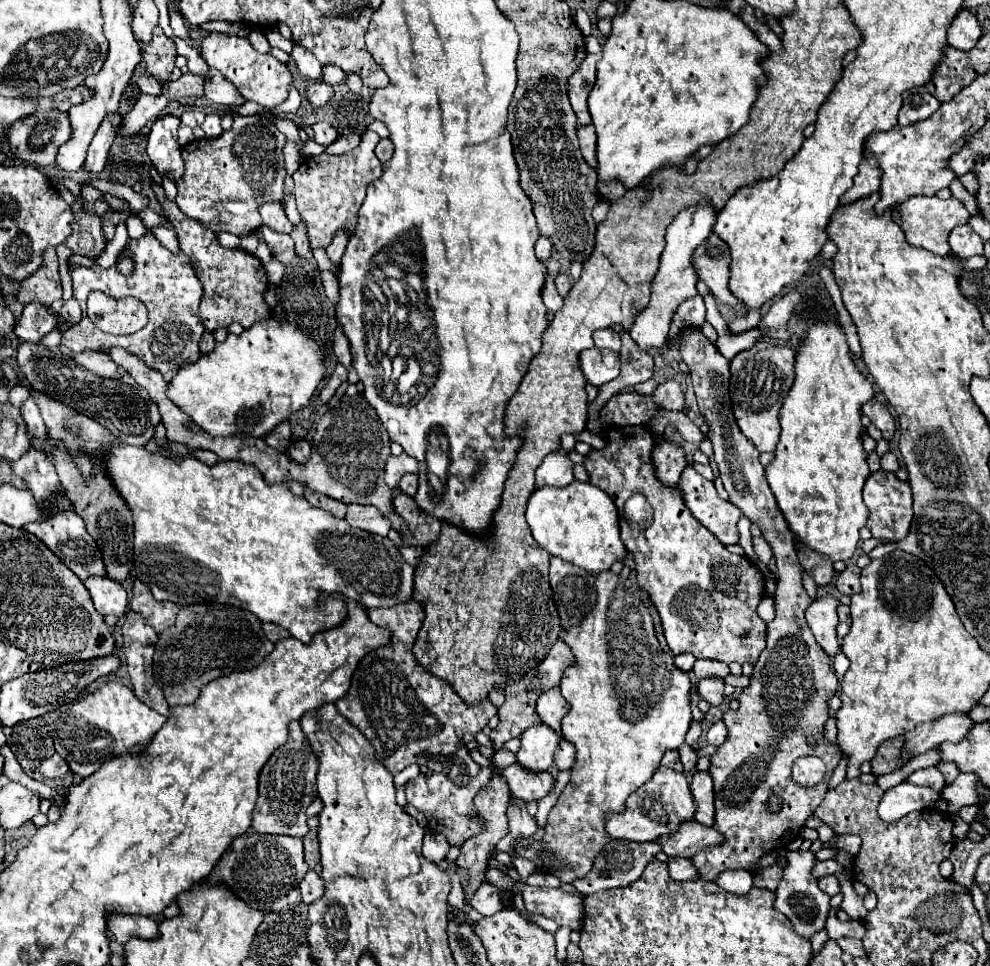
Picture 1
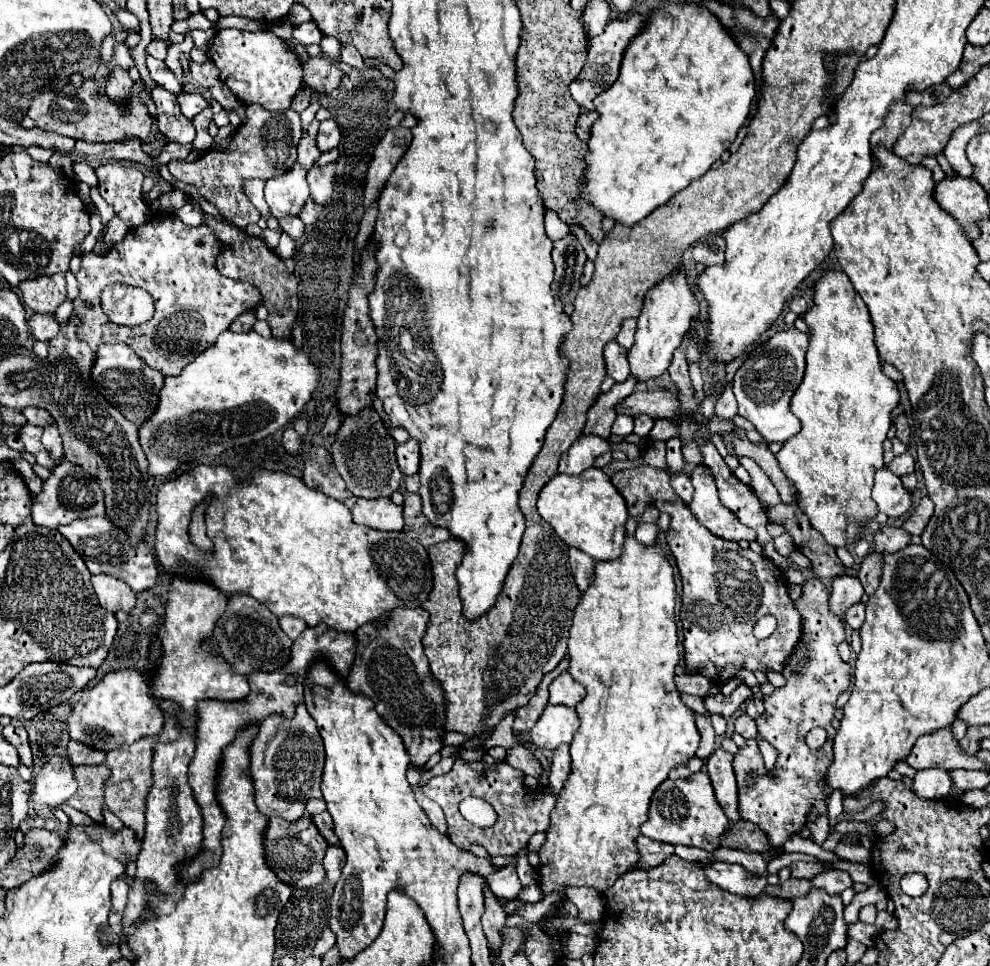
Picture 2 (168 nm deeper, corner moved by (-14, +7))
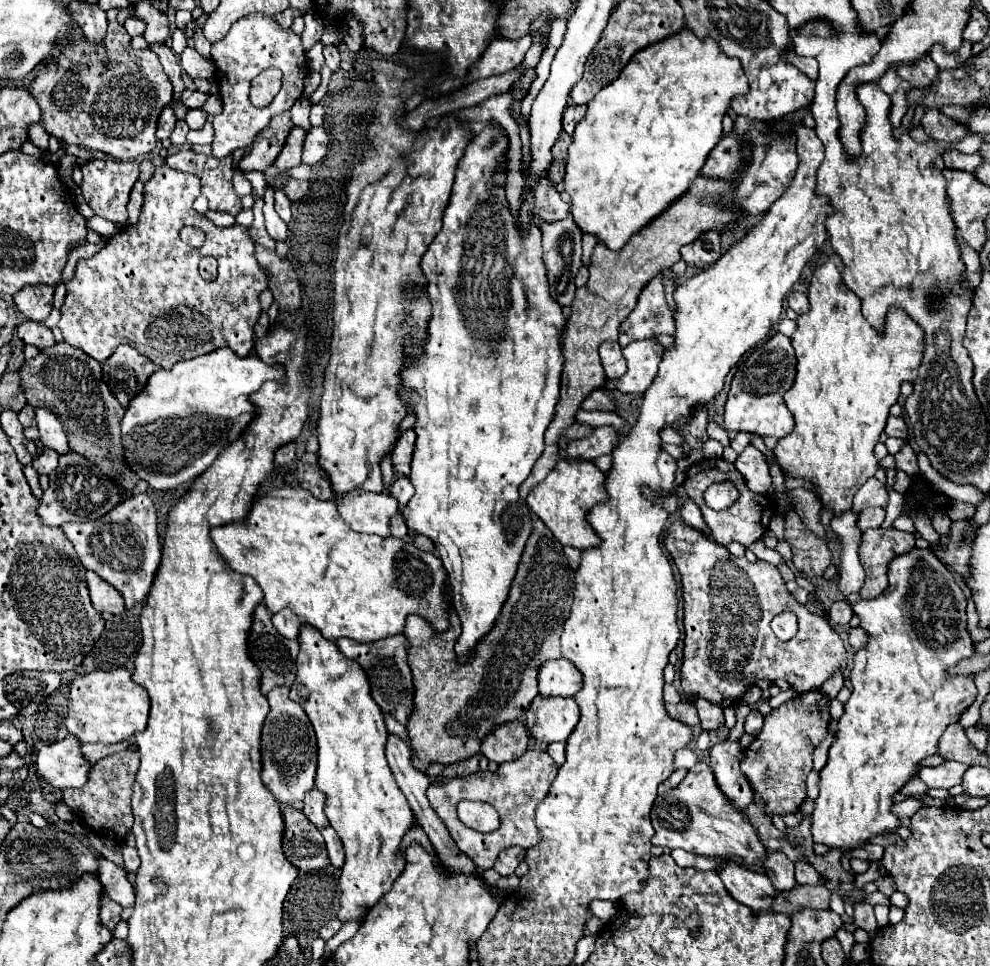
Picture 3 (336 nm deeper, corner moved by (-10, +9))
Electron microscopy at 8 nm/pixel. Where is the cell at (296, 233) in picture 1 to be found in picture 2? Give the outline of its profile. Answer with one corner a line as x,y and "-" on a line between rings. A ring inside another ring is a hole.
308,200
306,206
300,212
300,218
304,220
306,226
314,226
316,220
318,220
318,216
320,216
320,212
322,212
322,206
320,204
314,204
312,200

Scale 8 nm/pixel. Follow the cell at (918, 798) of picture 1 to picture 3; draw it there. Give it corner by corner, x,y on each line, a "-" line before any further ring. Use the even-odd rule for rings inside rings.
946,760
940,766
934,768
922,768
920,770
920,780
926,782
928,788
952,788
962,784
962,776
968,770
966,764
962,762
954,762
954,760

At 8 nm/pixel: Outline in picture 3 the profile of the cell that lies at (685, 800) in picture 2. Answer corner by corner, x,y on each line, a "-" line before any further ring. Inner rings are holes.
698,762
688,770
684,780
668,792
672,796
680,810
652,810
652,826
654,826
654,836
652,844
662,846
662,848
682,848
692,854
708,856
708,858
720,858
718,862
718,872
724,870
732,860
730,856
738,856
744,862
764,862
764,868
768,870
768,878
772,880
776,892
792,890
796,886
794,880
794,862
774,862
768,860
766,850
750,824
750,820
744,816
740,808
736,808
724,792
718,788
716,778
712,774
712,768
704,762

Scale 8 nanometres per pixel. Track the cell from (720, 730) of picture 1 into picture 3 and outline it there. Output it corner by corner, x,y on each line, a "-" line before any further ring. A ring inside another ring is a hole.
752,710
752,712
748,714
748,718
746,718
746,724
744,724
746,734
758,736
760,730
762,730
762,724
764,724
764,716
762,716
758,710

